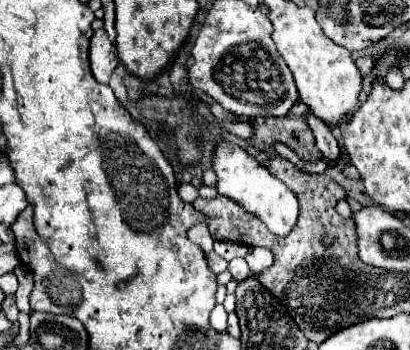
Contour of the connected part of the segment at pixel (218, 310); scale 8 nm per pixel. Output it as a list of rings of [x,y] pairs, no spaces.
[[[216,305],[212,315],[210,315],[210,325],[212,329],[216,329],[218,333],[226,333],[228,313],[224,309],[224,305]]]

